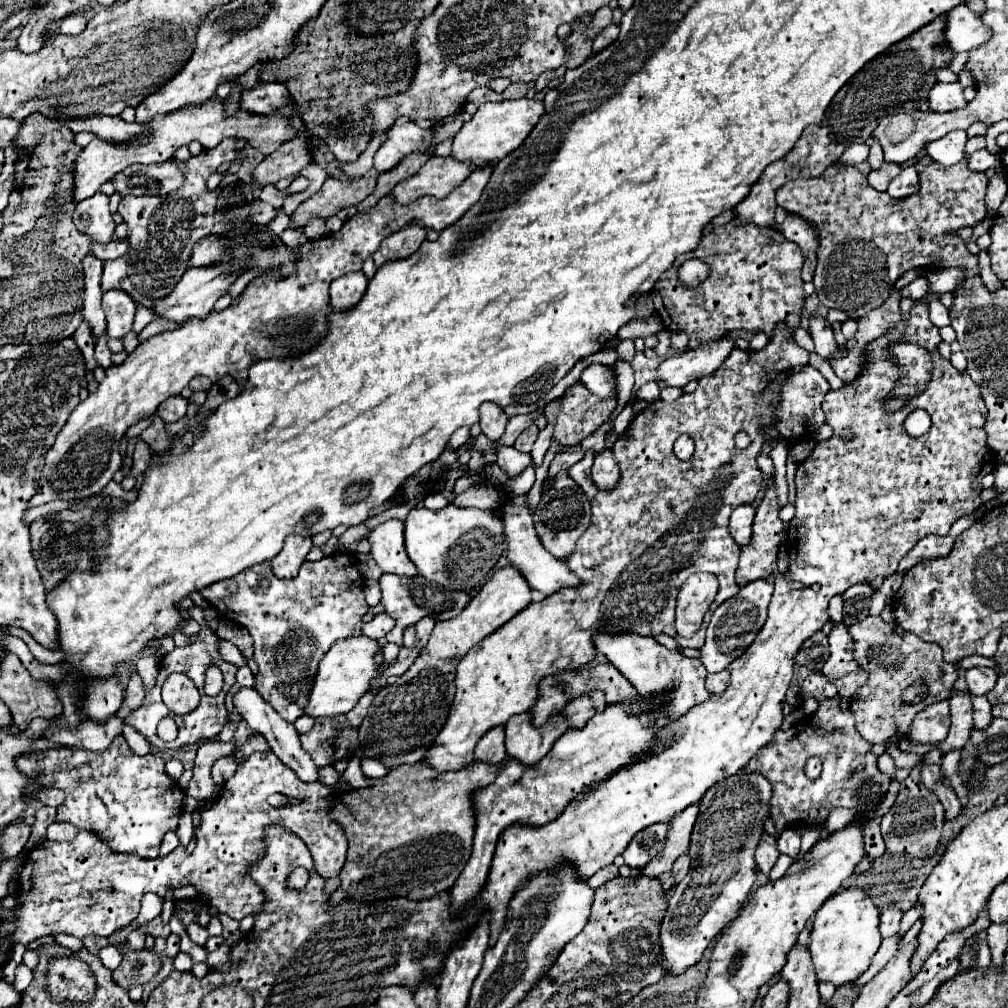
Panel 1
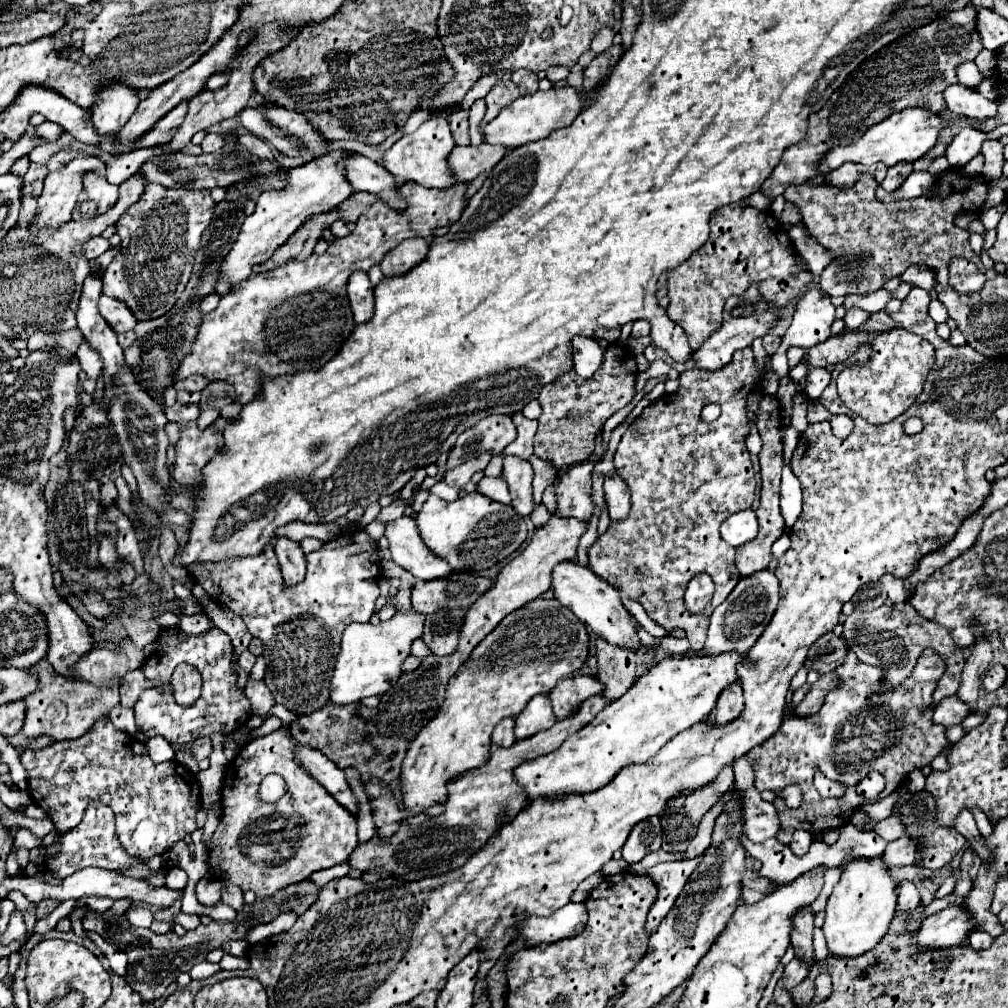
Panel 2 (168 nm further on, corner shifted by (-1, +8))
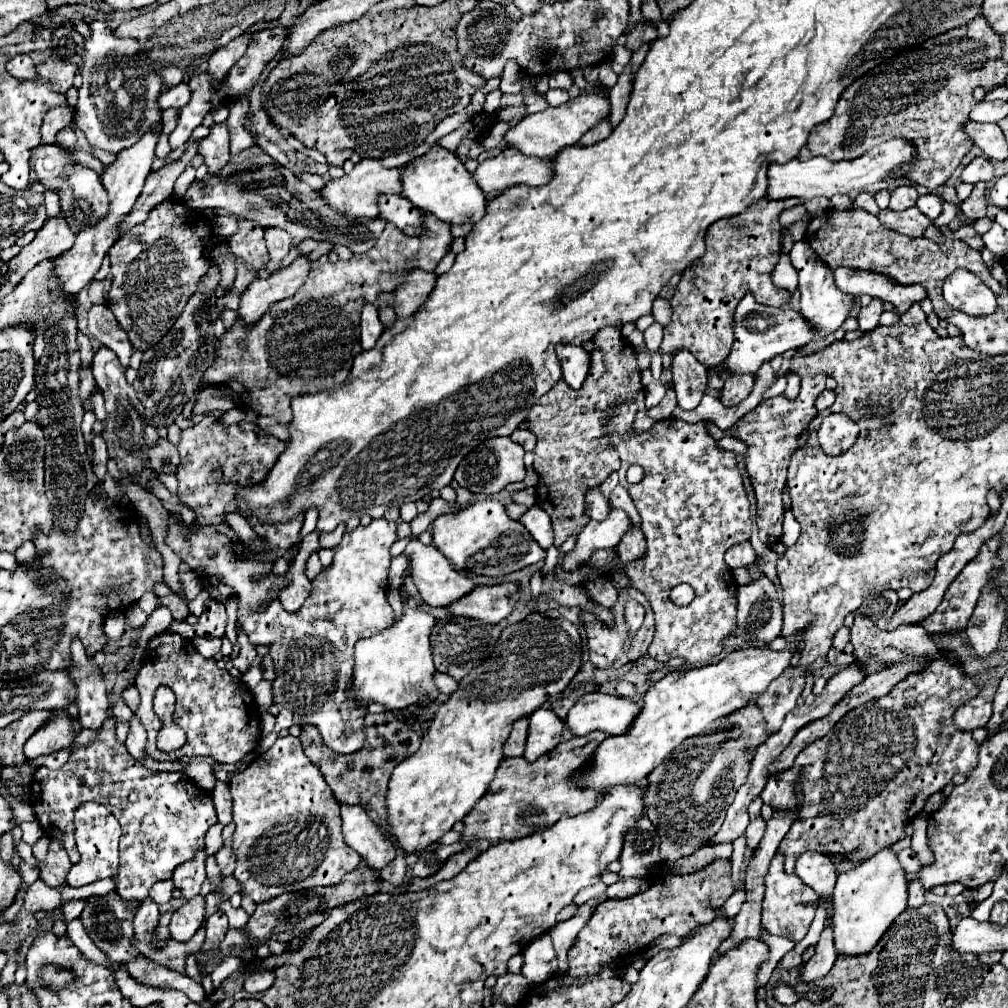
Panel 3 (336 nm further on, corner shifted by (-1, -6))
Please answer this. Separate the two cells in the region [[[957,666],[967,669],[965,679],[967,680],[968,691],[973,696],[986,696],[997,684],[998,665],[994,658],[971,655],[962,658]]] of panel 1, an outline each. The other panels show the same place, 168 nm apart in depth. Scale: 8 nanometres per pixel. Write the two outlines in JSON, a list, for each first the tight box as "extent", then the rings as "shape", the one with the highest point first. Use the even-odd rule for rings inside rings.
[{"extent":[957,654,999,671],"shape":[[[979,654],[977,655],[971,655],[971,656],[966,656],[965,658],[962,658],[960,662],[957,662],[957,666],[962,667],[964,669],[970,669],[970,668],[993,668],[994,670],[999,671],[998,665],[995,661],[994,658],[990,657],[985,657],[985,656],[980,656]]]},{"extent":[965,668,998,696],"shape":[[[970,668],[965,672],[968,691],[973,696],[986,696],[997,684],[998,673],[993,668]]]}]

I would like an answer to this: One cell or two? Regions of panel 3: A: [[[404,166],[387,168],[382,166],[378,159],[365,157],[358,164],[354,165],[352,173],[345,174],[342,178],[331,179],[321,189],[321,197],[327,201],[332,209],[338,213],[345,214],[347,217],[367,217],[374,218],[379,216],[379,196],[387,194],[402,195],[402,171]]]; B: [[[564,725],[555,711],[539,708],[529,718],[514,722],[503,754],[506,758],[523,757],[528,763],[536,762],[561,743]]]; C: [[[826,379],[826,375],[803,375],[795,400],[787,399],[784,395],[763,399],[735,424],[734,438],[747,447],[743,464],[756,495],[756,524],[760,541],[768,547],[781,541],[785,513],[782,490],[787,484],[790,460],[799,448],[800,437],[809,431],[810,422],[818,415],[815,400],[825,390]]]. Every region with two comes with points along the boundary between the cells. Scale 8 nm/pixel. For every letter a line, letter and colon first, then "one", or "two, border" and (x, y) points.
A: one
B: two, border (529, 718), (527, 737), (523, 756)
C: one

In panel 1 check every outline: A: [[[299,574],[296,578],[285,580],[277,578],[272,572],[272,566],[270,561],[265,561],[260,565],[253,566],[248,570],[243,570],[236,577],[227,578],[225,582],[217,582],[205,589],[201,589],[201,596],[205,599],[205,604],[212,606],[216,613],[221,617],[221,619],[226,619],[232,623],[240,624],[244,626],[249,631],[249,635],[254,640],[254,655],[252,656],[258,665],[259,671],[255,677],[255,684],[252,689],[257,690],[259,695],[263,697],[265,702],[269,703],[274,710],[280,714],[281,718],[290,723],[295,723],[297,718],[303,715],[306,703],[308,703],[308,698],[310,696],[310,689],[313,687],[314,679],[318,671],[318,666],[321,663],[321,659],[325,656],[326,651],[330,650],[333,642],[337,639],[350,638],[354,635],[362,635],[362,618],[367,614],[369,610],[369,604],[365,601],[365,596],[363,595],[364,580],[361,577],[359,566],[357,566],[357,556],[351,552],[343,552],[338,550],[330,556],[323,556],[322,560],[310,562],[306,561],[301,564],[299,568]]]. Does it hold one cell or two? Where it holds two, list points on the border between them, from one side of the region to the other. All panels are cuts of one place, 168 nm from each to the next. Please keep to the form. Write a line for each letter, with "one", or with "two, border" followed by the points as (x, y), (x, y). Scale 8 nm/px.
A: one

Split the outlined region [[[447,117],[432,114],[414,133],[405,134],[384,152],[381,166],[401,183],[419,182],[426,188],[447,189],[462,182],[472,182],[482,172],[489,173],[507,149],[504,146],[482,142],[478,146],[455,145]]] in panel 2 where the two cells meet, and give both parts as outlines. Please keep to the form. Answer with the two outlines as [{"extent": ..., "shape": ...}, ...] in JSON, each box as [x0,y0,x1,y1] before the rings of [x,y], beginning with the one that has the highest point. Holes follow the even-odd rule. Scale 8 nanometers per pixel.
[{"extent":[381,114,455,189],"shape":[[[432,114],[414,133],[405,134],[398,142],[384,152],[381,166],[386,168],[401,183],[408,181],[419,182],[426,188],[447,189],[455,185],[450,175],[446,158],[455,146],[447,117]]]},{"extent":[446,142,507,184],"shape":[[[482,142],[478,146],[455,145],[447,154],[446,163],[455,184],[472,182],[482,172],[489,173],[507,149],[504,146]]]}]

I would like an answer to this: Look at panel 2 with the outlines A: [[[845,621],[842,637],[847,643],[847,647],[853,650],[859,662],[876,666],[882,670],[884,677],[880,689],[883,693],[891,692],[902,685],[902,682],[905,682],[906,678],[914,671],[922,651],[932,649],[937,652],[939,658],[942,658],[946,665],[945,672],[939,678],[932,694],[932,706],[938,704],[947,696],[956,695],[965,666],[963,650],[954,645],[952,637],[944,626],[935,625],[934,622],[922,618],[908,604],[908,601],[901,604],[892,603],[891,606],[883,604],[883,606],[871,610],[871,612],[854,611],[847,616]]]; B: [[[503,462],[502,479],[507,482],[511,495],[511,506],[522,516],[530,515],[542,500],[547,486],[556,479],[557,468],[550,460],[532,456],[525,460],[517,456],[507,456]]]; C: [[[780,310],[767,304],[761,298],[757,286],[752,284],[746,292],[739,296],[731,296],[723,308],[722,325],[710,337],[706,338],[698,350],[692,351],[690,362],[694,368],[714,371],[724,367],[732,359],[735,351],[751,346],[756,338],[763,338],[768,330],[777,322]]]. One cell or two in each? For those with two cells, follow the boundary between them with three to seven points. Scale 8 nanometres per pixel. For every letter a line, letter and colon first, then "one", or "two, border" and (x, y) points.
A: one
B: two, border (528, 460), (532, 469), (531, 502), (534, 505)
C: one

